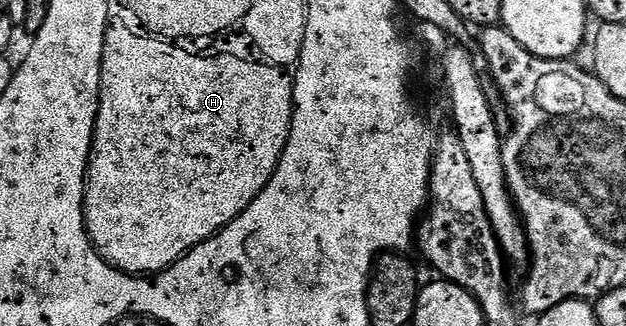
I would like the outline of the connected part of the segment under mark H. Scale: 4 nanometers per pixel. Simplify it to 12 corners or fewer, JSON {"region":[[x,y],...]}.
{"region":[[111,21],[86,230],[153,276],[264,192],[296,82]]}

